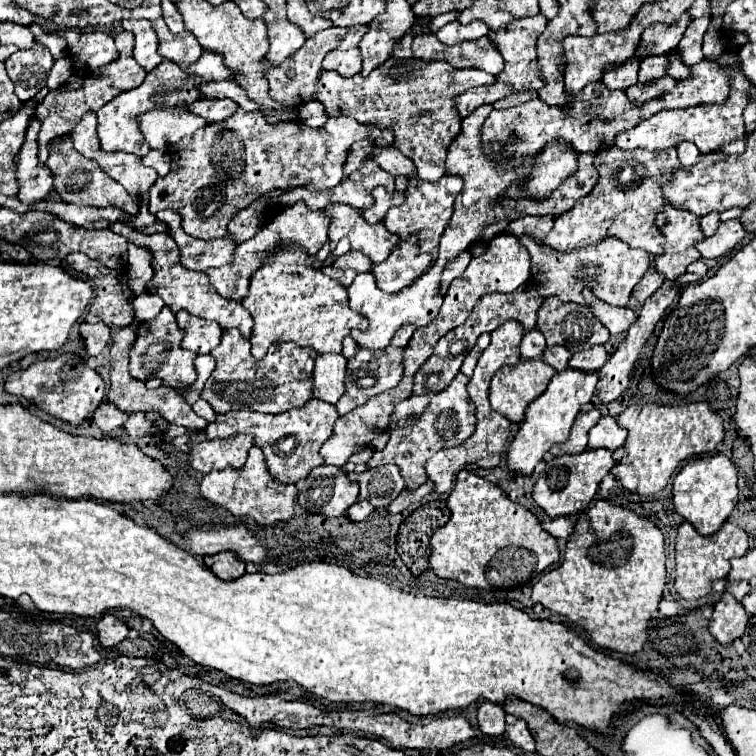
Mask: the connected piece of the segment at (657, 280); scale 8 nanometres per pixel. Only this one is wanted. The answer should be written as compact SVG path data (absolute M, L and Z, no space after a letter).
M648 270L648 274L644 274L644 278L640 280L640 284L636 286L634 296L636 296L640 302L644 302L648 296L652 296L652 294L662 286L662 282L664 282L664 276L662 276L660 272Z

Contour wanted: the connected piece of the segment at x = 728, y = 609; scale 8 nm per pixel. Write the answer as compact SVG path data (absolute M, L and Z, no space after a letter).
M724 592L722 600L714 606L714 614L710 620L710 634L718 644L732 644L736 638L744 636L748 626L748 616L744 606L730 594Z

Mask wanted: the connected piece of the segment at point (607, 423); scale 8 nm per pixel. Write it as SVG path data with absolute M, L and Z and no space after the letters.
M604 416L596 424L596 428L592 428L588 438L590 438L588 448L592 448L592 450L596 450L596 448L616 450L626 442L626 432L616 424L616 420L612 416Z

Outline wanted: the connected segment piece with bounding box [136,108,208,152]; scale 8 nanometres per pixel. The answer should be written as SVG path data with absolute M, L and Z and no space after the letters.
M154 108L140 114L136 122L150 148L164 152L182 136L190 136L208 124L206 120L200 120L200 116L192 116L190 112L180 112L176 108Z

